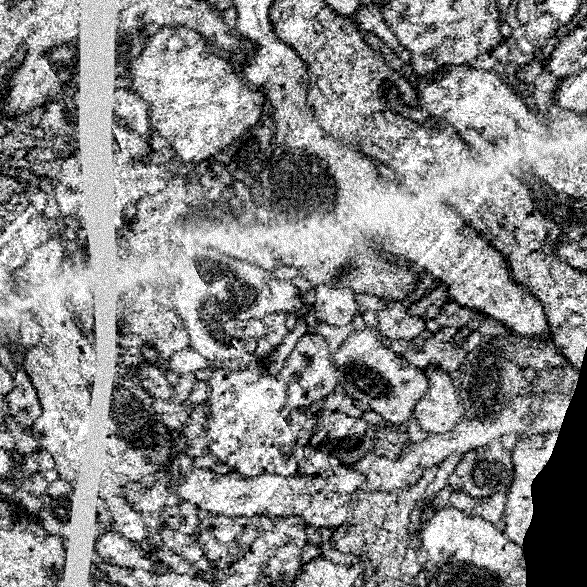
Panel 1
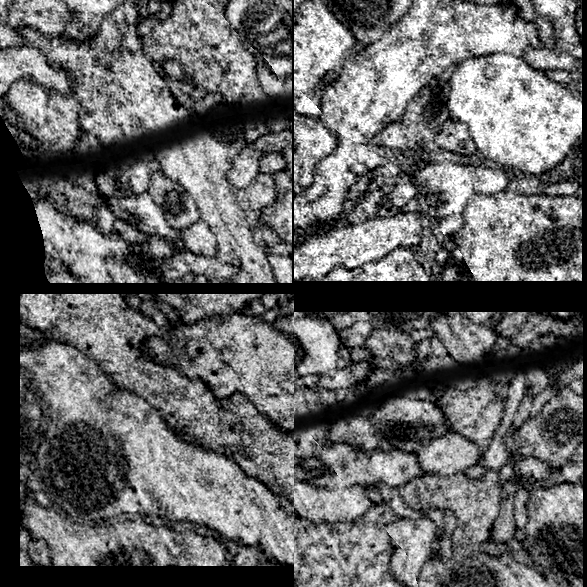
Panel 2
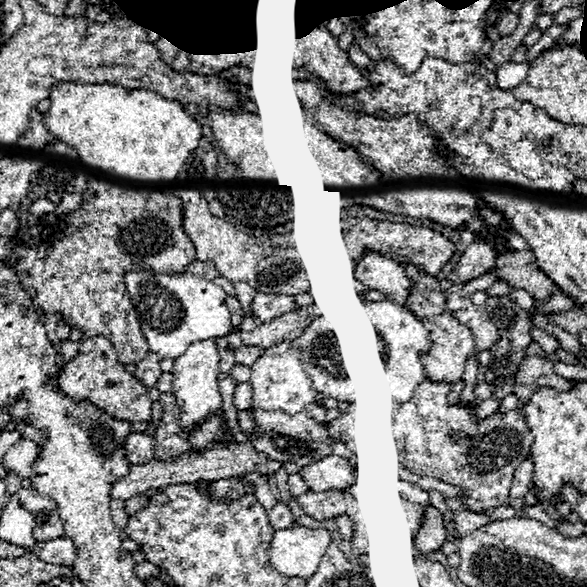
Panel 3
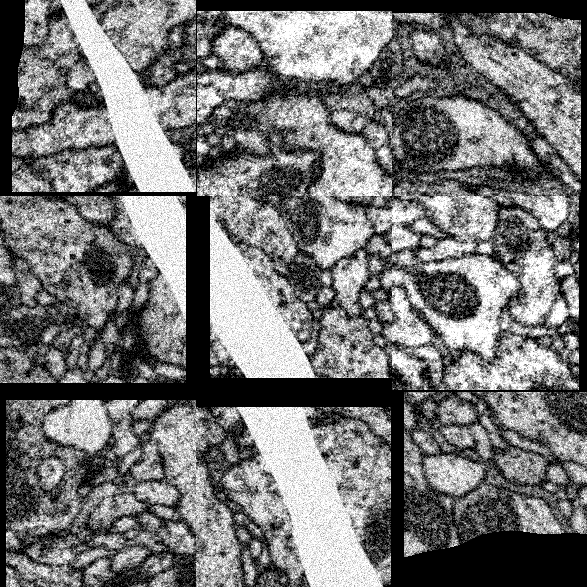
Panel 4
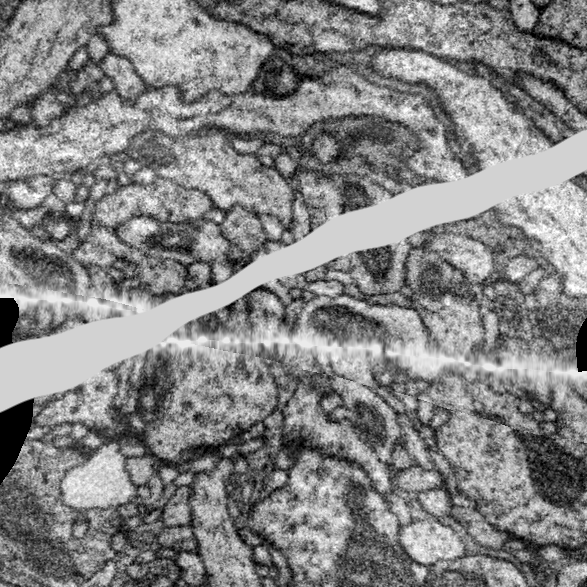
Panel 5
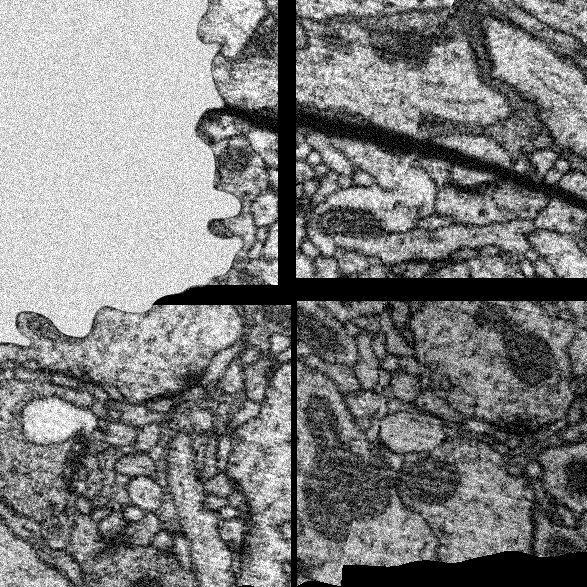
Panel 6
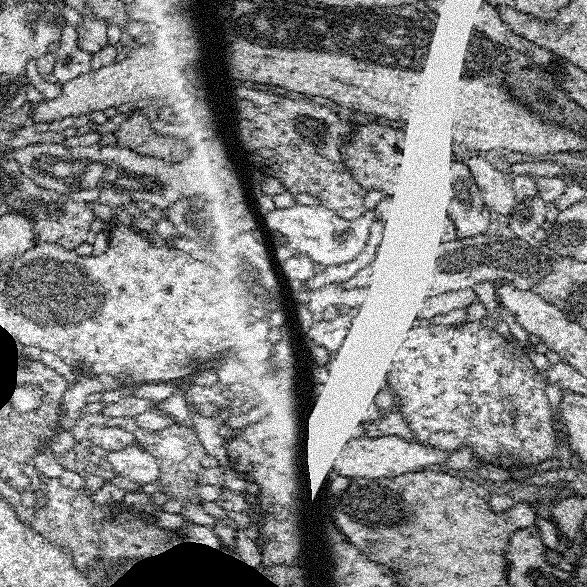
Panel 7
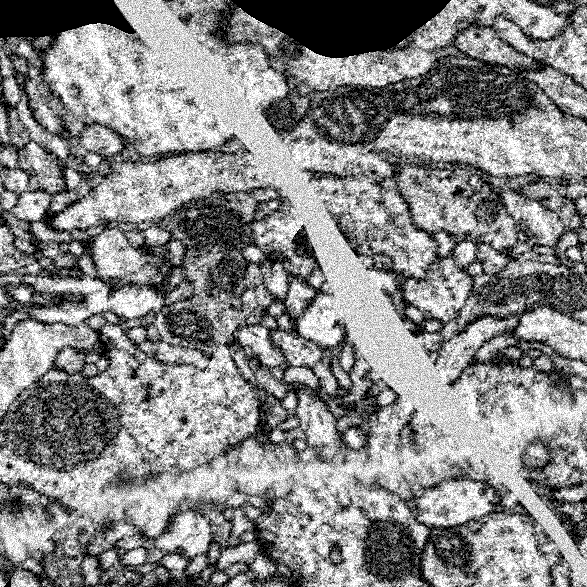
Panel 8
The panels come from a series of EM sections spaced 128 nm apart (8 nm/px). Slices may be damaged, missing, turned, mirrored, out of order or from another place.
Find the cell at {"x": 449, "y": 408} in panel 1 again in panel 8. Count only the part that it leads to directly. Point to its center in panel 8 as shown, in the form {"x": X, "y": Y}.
{"x": 451, "y": 201}

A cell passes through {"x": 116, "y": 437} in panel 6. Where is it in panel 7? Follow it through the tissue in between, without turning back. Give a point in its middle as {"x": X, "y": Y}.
{"x": 127, "y": 408}

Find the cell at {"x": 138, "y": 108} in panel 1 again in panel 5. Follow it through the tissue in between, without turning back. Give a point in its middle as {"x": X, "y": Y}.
{"x": 119, "y": 70}

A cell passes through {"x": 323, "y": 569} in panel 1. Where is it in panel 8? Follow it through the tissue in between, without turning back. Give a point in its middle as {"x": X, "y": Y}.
{"x": 458, "y": 502}

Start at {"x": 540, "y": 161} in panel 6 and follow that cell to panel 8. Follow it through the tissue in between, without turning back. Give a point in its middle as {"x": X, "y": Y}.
{"x": 586, "y": 206}

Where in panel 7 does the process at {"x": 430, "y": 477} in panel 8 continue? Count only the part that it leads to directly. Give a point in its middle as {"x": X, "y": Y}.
{"x": 391, "y": 425}

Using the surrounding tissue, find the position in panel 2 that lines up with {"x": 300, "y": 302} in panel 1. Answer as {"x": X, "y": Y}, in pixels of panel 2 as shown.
{"x": 367, "y": 348}

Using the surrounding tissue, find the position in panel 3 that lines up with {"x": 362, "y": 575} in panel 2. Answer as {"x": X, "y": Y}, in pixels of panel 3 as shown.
{"x": 235, "y": 561}

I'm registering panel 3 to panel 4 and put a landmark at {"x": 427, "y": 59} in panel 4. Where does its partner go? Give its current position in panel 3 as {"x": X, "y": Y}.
{"x": 246, "y": 142}

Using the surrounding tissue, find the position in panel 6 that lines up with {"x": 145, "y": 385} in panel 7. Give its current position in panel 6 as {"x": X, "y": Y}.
{"x": 154, "y": 400}

